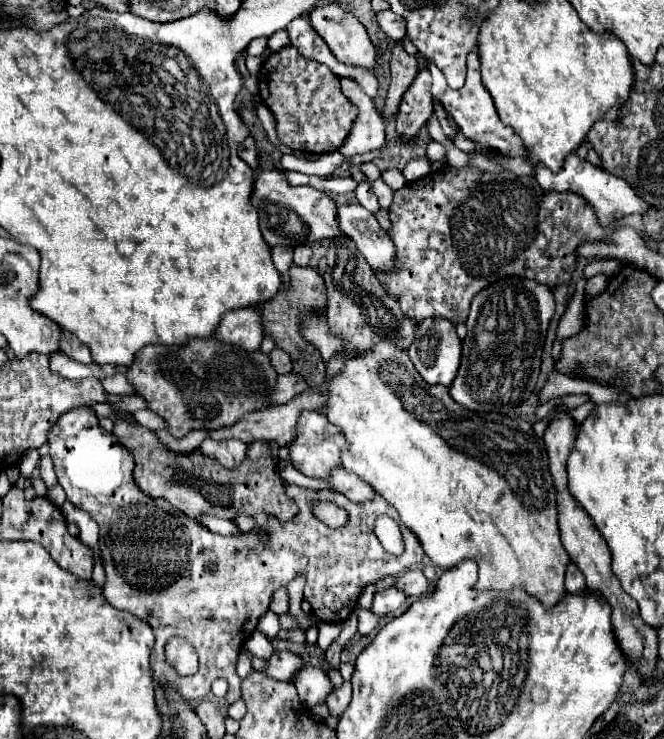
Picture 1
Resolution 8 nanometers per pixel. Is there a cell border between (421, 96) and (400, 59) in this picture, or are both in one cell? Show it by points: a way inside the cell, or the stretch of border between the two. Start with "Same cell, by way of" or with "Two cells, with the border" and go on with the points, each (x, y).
Two cells, with the border (397, 115), (402, 96), (404, 96), (404, 92), (408, 90), (412, 82), (417, 78), (416, 74), (418, 74), (419, 70)

